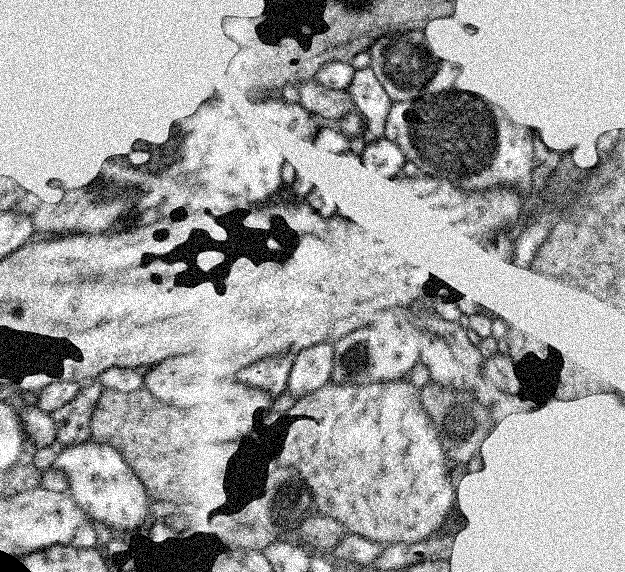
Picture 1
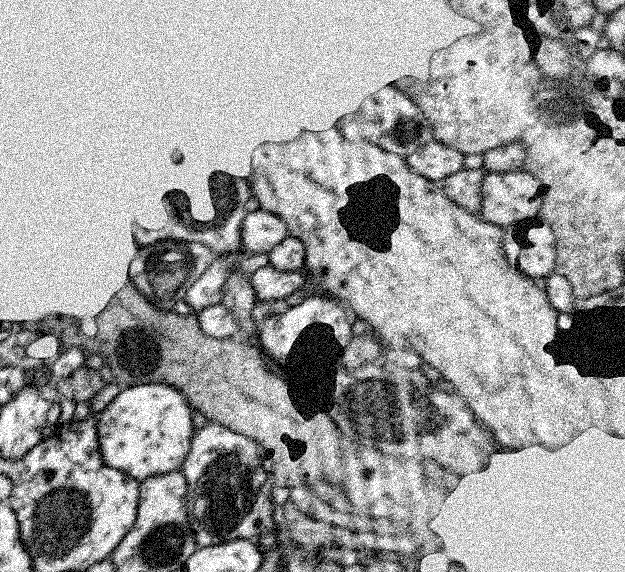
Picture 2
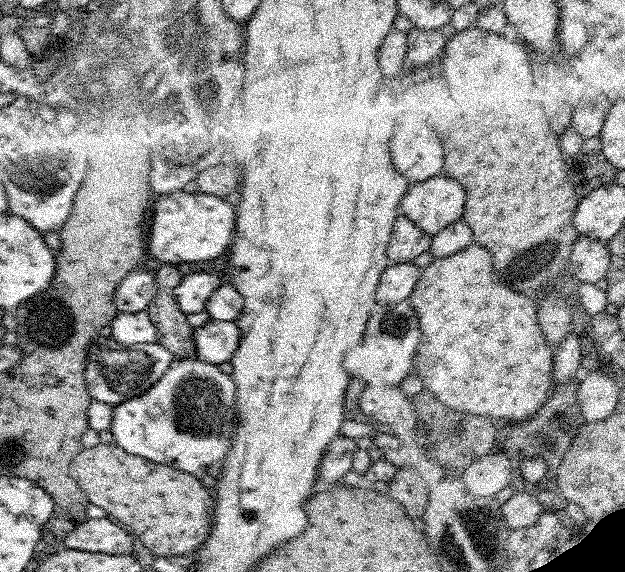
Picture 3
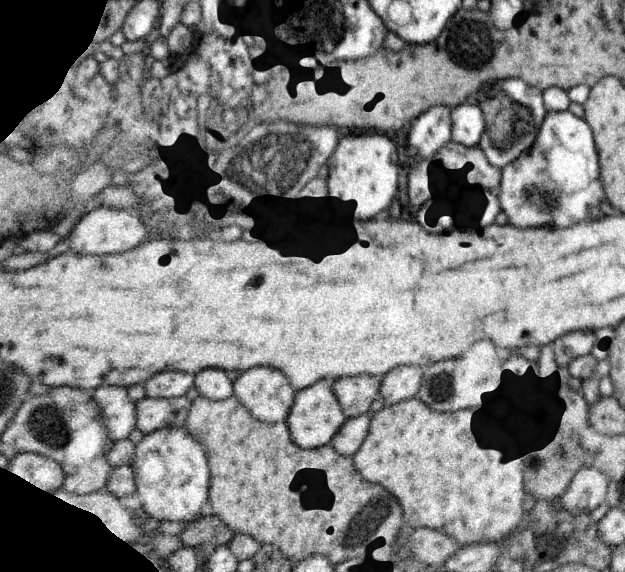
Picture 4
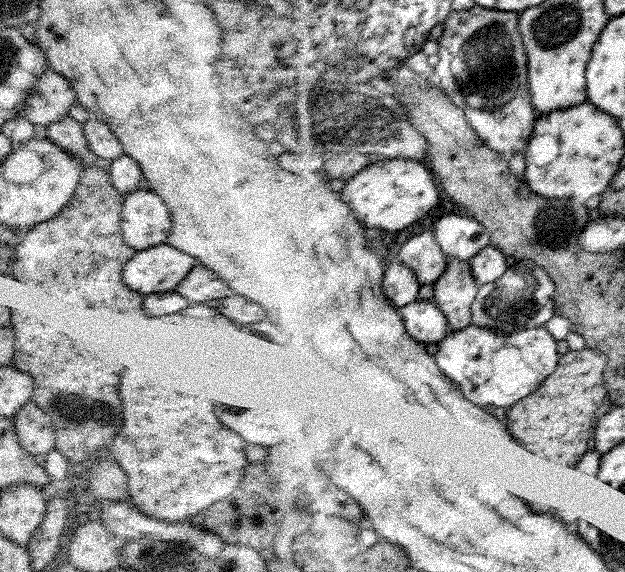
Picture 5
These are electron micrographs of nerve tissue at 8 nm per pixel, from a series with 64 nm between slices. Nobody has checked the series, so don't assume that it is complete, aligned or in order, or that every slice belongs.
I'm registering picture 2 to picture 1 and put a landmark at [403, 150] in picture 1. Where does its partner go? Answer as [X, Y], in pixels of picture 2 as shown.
[246, 220]

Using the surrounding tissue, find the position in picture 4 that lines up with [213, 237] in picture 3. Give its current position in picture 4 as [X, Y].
[370, 199]

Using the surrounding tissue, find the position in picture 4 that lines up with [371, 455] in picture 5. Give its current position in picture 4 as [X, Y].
[539, 301]

